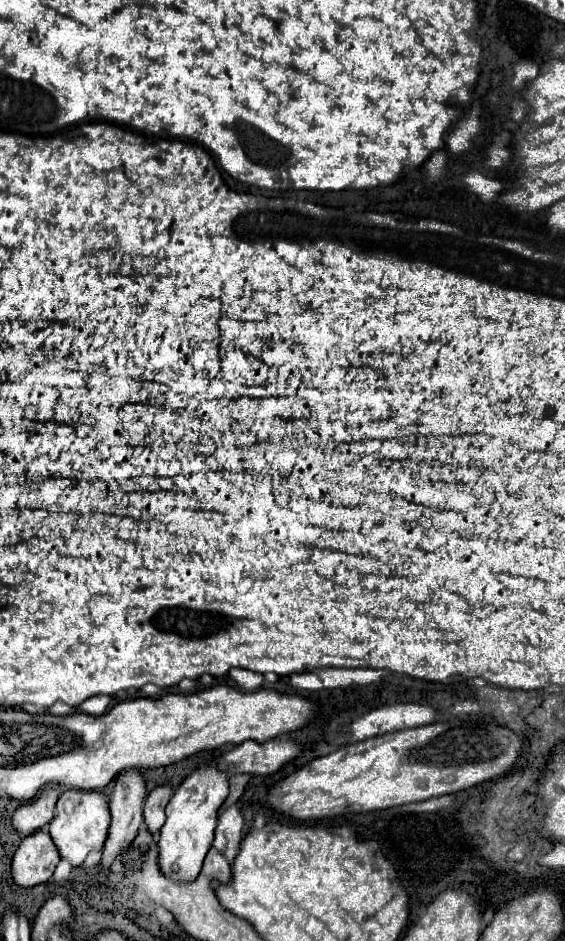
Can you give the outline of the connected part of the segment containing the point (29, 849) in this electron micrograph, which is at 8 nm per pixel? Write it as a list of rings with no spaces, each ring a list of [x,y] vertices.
[[[47,831],[27,835],[13,857],[13,881],[21,887],[33,887],[49,881],[61,855]]]

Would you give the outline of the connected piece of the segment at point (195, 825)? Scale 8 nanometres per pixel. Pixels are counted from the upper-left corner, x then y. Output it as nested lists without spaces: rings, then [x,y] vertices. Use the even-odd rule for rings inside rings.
[[[213,761],[205,763],[201,769],[193,769],[181,781],[181,785],[177,787],[177,791],[173,793],[173,797],[167,805],[167,821],[159,833],[159,865],[161,865],[165,875],[169,875],[171,879],[177,879],[177,881],[191,881],[199,875],[203,859],[205,859],[205,855],[213,843],[213,831],[217,825],[219,807],[223,805],[227,795],[229,795],[229,775],[225,775],[225,771],[217,769],[217,765]]]

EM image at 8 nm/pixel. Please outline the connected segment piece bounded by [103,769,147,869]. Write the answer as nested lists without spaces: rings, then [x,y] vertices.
[[[137,769],[123,771],[111,793],[111,827],[103,851],[103,867],[107,869],[121,853],[123,847],[129,847],[137,835],[139,825],[143,823],[143,803],[147,797],[145,777]]]

